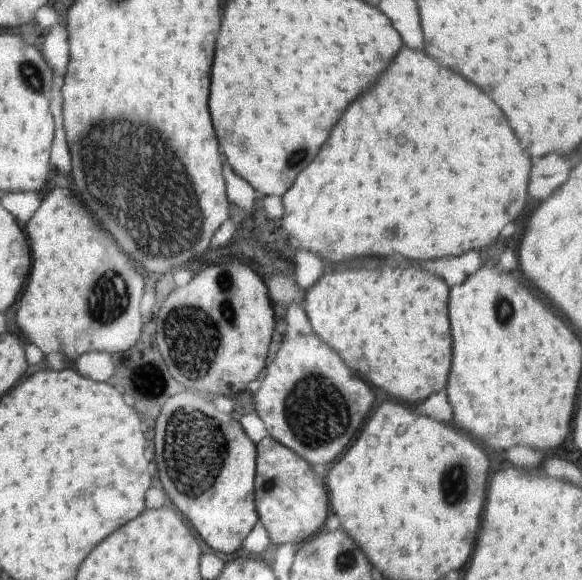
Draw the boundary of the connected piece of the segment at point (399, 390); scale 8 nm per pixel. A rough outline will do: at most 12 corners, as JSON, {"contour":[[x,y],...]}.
{"contour":[[418,268],[320,276],[303,303],[398,401],[446,389],[449,289]]}

